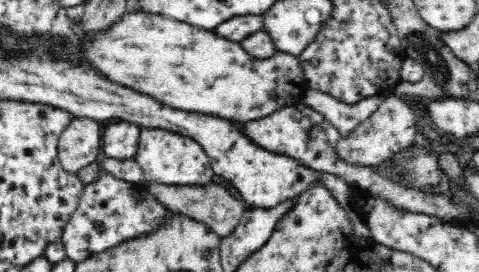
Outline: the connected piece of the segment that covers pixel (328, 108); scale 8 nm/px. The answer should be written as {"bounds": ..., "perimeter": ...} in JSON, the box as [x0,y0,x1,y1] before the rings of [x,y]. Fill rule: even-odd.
{"bounds":[302,88,388,134],"perimeter":[[[309,88],[302,102],[320,112],[339,129],[340,134],[349,134],[362,119],[369,118],[379,108],[388,93],[373,95],[355,104],[345,104],[330,94]]]}

